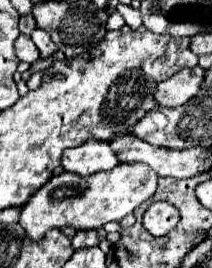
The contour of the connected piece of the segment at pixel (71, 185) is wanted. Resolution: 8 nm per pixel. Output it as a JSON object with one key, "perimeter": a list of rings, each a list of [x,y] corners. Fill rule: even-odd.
{"perimeter":[[[121,163],[111,171],[99,171],[89,177],[63,171],[51,177],[21,209],[19,225],[27,231],[31,241],[41,241],[51,229],[75,227],[77,231],[101,229],[109,221],[121,221],[125,215],[133,213],[143,201],[153,197],[157,189],[157,175],[147,165]]]}

